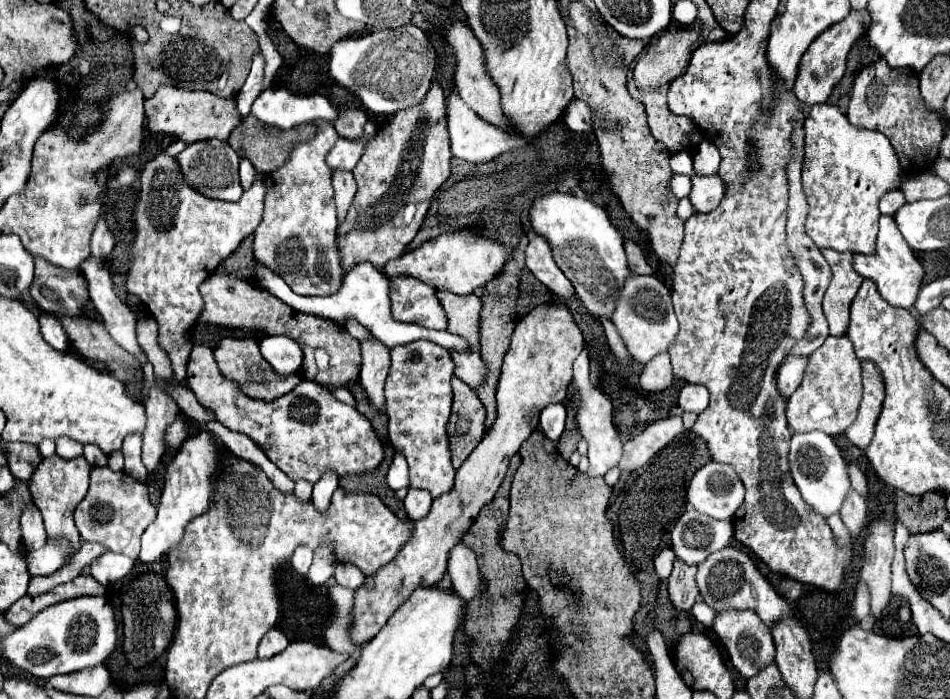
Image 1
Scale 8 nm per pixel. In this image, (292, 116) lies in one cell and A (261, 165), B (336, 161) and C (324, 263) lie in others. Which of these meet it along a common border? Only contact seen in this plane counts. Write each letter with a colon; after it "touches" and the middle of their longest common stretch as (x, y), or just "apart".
A: touches (278, 126)
B: apart
C: touches (323, 119)

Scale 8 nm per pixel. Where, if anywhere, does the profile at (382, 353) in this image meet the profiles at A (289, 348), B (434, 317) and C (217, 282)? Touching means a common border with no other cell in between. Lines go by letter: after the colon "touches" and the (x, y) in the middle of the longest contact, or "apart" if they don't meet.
A: apart
B: apart
C: touches (361, 361)

